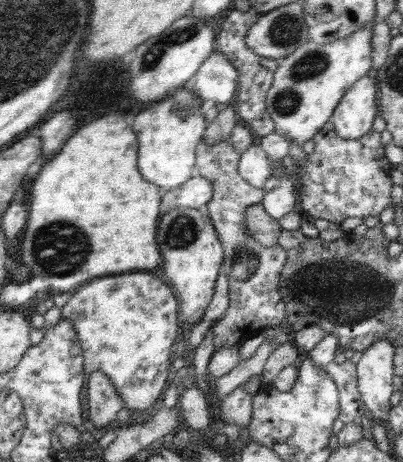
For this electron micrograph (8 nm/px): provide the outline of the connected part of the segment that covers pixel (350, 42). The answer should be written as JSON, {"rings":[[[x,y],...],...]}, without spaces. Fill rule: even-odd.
{"rings":[[[373,20],[371,24],[365,24],[361,30],[351,34],[351,36],[341,38],[341,40],[335,40],[332,44],[323,47],[314,44],[313,40],[307,40],[295,52],[279,61],[272,86],[269,88],[266,97],[267,111],[275,124],[275,132],[283,135],[283,138],[286,138],[289,144],[293,142],[293,146],[299,146],[301,148],[305,142],[313,140],[313,136],[321,131],[321,128],[326,123],[330,122],[333,112],[337,108],[339,101],[345,95],[345,92],[348,92],[349,88],[357,80],[368,76],[372,72],[370,42],[375,22],[376,20]]]}

